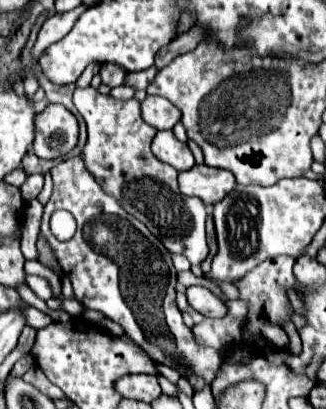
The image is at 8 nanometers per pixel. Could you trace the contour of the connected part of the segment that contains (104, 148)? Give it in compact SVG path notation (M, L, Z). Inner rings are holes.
M77 88L73 104L87 124L87 144L81 152L85 168L95 176L99 186L113 196L123 208L141 220L169 252L183 254L193 266L199 266L209 248L205 242L207 206L199 198L189 198L179 192L177 170L159 162L151 152L155 128L143 122L139 102L113 100L99 94L95 88Z

